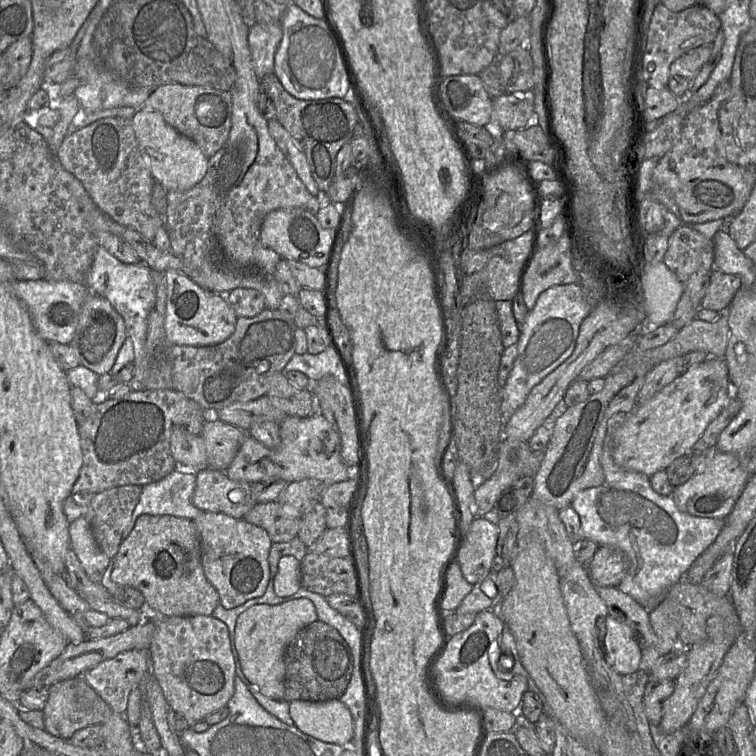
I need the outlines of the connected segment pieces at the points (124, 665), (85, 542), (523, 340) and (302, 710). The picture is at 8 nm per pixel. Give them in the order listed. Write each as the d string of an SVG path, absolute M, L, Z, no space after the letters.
M127 650L86 670L82 677L111 707L113 712L124 715L129 693L133 688L141 685L148 675L150 675L150 656L148 651Z
M85 515L69 524L70 547L93 582L100 583L110 558L97 544Z
M576 283L552 286L538 296L534 308L519 325L517 358L502 388L501 411L505 423L523 405L531 390L571 356L580 325L592 309Z
M340 699L322 702L294 700L290 702L289 713L301 732L325 743L342 745L353 737L351 712Z

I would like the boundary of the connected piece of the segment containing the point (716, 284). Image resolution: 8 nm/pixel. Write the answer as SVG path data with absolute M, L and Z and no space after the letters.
M713 269L710 273L710 283L700 303L700 308L722 313L727 310L735 293L741 288L739 277Z

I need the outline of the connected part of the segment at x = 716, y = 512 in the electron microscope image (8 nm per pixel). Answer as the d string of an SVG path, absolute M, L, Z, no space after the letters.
M714 447L706 450L704 467L686 483L675 488L671 496L682 512L697 517L725 519L732 512L749 478L750 475L741 467L733 454L720 452Z

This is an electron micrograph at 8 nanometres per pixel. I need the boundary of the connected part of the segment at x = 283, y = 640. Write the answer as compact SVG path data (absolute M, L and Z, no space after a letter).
M306 598L278 605L257 604L242 612L235 626L235 648L243 674L260 692L273 700L284 700L284 655L297 633L318 620L314 604Z

